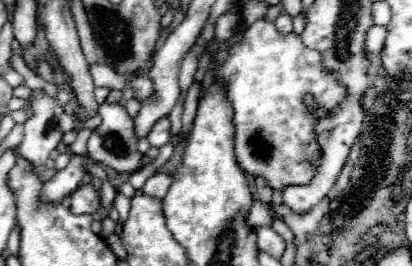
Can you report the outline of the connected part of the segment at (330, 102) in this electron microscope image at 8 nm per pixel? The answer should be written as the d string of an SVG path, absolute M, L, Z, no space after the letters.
M259 19L247 31L241 43L235 43L229 49L229 59L217 67L215 79L221 79L227 87L227 97L235 109L235 155L239 167L245 173L261 175L269 181L273 189L285 189L287 185L303 185L311 181L315 175L315 167L311 165L319 157L319 145L315 137L315 117L305 109L303 95L313 93L317 103L329 111L339 109L341 99L345 97L343 85L339 85L335 73L327 73L321 67L321 57L313 49L307 49L299 35L289 33L281 35L273 23Z

